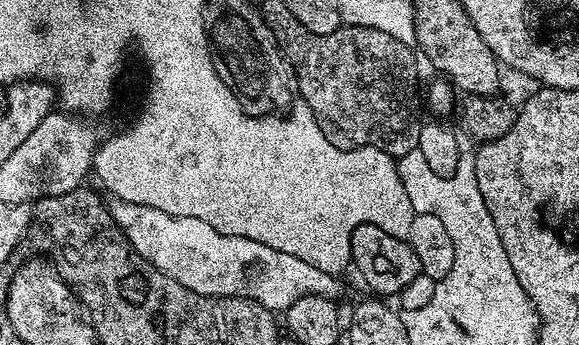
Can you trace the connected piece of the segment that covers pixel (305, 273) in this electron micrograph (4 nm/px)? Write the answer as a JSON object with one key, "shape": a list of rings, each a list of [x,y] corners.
{"shape":[[[118,197],[111,199],[110,209],[114,220],[124,231],[126,240],[130,240],[134,252],[138,252],[142,260],[154,264],[154,268],[158,268],[158,272],[162,272],[170,280],[178,280],[182,288],[190,288],[190,292],[198,292],[211,298],[245,298],[262,304],[267,310],[283,312],[302,296],[322,296],[336,300],[344,290],[341,279],[335,274],[322,272],[322,268],[314,268],[312,264],[306,264],[306,260],[290,256],[290,252],[278,252],[278,248],[258,244],[258,240],[222,234],[194,216],[174,216],[158,208],[124,202]]]}

